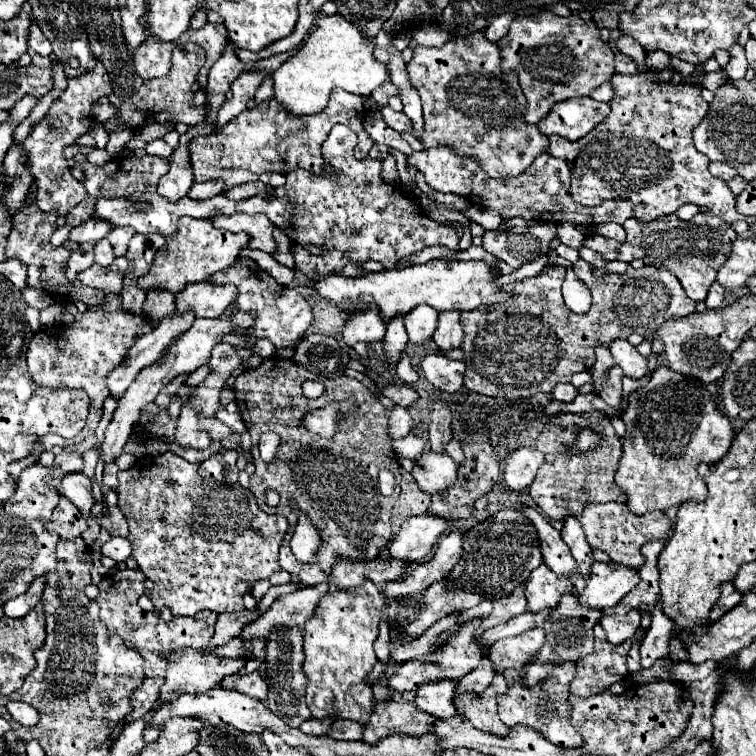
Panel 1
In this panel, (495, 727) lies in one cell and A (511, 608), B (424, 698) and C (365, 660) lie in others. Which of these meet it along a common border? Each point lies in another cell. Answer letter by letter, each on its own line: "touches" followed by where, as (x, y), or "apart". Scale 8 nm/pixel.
A: apart
B: touches (453, 703)
C: apart

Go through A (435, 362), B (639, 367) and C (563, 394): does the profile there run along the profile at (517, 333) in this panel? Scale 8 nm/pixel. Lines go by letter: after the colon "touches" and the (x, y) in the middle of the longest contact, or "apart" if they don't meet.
A: touches (463, 373)
B: touches (616, 339)
C: touches (557, 384)

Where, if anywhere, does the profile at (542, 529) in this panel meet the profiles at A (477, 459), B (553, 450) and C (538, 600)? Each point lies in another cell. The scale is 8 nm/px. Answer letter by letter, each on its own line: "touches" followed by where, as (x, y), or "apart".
A: apart
B: touches (544, 514)
C: touches (560, 574)

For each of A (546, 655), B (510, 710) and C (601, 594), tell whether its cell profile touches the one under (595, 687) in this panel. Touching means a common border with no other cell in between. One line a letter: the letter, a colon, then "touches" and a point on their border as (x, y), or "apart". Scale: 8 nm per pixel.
A: touches (590, 653)
B: touches (573, 677)
C: apart

